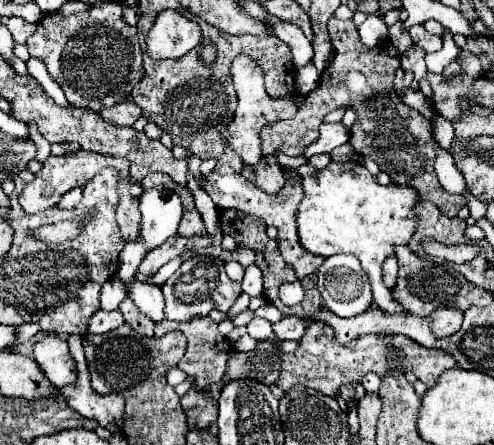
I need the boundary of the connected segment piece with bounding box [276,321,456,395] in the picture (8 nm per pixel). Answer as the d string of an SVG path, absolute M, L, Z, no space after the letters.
M310 321L306 327L304 337L300 339L300 347L294 353L282 355L282 369L278 377L278 387L284 391L290 391L296 383L316 389L326 395L336 395L340 385L348 381L360 381L366 371L376 371L380 377L392 369L400 371L414 371L420 381L424 381L428 387L434 387L442 371L456 367L456 359L442 351L442 349L428 349L420 343L414 343L414 339L408 339L404 335L392 335L388 339L382 339L378 335L360 335L358 339L352 339L350 343L334 343L334 331L326 327L326 323Z

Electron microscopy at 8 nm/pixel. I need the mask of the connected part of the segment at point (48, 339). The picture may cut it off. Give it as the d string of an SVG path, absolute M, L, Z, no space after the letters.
M46 335L34 345L34 361L58 389L76 379L74 361L68 353L68 345L58 335Z

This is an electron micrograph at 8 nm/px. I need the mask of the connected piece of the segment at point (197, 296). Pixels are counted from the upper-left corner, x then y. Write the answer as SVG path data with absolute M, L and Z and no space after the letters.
M194 257L180 265L180 269L172 275L172 279L164 283L162 293L166 299L166 307L164 307L166 319L190 321L194 317L208 315L212 309L228 311L232 303L238 299L238 295L242 293L242 287L238 281L232 281L226 275L222 261L216 261L212 257Z

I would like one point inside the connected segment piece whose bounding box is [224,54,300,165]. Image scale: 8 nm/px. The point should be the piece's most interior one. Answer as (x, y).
(255, 107)

